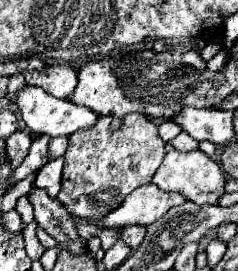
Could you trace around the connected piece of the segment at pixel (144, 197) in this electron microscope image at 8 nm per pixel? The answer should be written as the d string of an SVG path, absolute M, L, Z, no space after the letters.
M146 183L132 191L120 209L114 209L100 221L104 227L128 227L128 225L150 225L158 221L168 209L186 203L180 193L168 193L158 189L154 183Z

